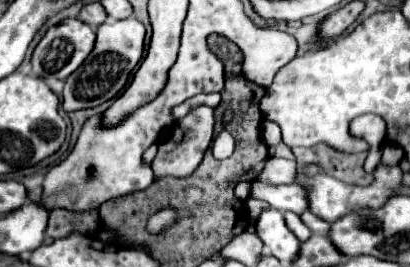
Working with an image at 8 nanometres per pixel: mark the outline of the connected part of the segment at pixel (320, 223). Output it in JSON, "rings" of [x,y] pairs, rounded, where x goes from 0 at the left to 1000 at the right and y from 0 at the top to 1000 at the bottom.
{"rings":[[[754,787],[734,801],[734,824],[759,854],[759,869],[763,869],[763,876],[773,876],[773,884],[798,884],[798,876],[802,876],[802,831],[783,824],[778,809],[759,801]]]}

